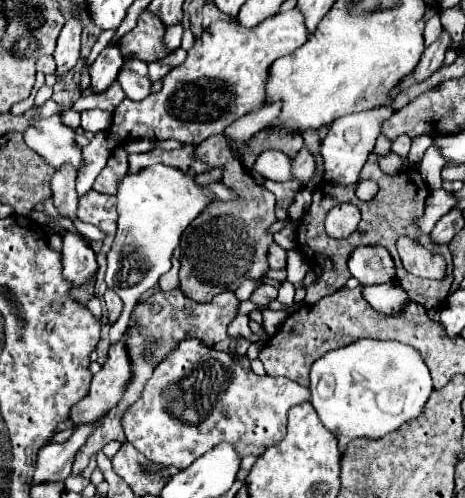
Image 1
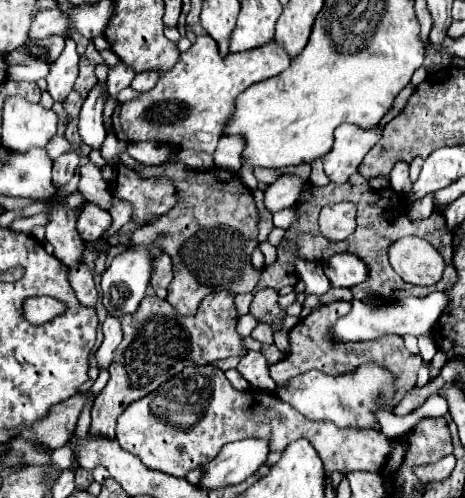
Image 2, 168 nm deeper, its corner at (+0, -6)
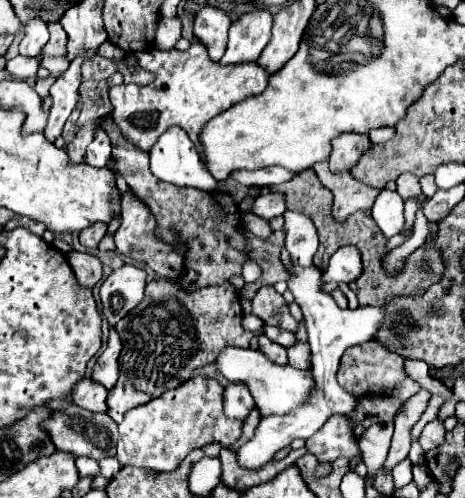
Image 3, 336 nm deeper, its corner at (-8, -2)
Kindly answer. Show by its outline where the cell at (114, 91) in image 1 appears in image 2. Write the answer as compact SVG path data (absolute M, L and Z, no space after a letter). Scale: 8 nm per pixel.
M119 62L116 66L109 68L106 79L109 94L116 99L119 91L130 86L136 72L123 62Z

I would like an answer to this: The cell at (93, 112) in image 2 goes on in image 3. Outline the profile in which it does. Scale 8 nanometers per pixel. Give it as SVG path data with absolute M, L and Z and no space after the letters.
M98 128L94 140L88 144L86 148L86 156L84 156L84 164L88 166L94 166L94 168L104 168L108 164L108 158L110 158L110 140L106 136L106 132L102 128Z

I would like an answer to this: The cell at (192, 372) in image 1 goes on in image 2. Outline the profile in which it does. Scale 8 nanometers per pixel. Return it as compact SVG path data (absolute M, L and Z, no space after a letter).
M210 364L188 366L156 392L132 402L118 416L116 426L116 440L126 452L138 456L148 468L178 478L184 478L192 468L212 460L224 444L244 438L268 440L270 452L284 452L292 440L308 438L318 450L328 474L352 470L378 472L390 450L390 438L382 432L358 428L340 430L336 424L312 422L300 416L300 412L288 402L282 402L276 394L256 388L236 392L236 388L228 384L226 374Z

